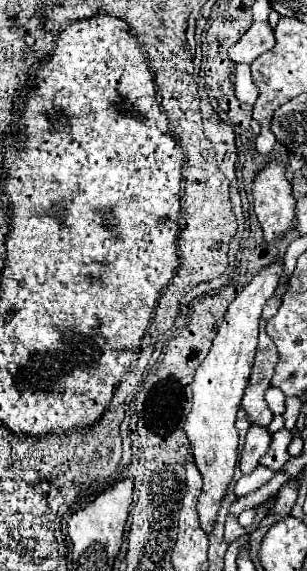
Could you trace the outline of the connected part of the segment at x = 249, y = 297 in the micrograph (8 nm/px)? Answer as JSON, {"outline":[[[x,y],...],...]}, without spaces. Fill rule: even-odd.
{"outline":[[[278,261],[268,263],[266,267],[262,267],[260,273],[252,277],[252,281],[230,303],[224,315],[224,321],[218,327],[218,333],[212,341],[210,353],[206,355],[206,361],[198,367],[196,377],[194,377],[194,385],[192,385],[194,403],[192,403],[190,413],[186,415],[184,431],[192,447],[194,463],[200,469],[200,475],[204,481],[202,495],[198,499],[198,515],[200,515],[200,527],[204,527],[206,535],[214,531],[220,503],[234,475],[236,455],[238,455],[238,431],[234,427],[236,413],[240,409],[240,401],[248,385],[250,369],[252,369],[254,355],[256,355],[260,313],[266,301],[274,295],[280,273],[282,273],[282,263]]]}

